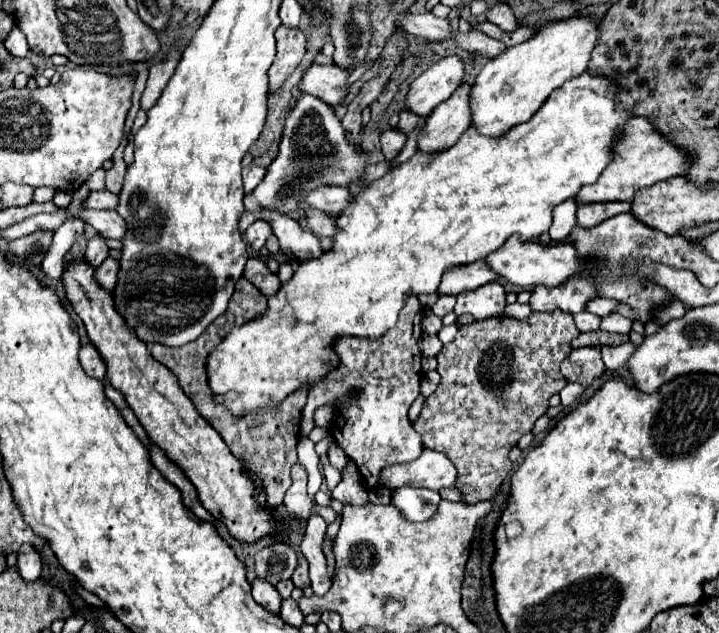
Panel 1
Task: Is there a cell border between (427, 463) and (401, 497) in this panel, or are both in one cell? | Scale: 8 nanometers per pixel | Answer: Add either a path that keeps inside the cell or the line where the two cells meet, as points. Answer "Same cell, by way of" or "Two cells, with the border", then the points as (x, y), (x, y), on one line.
Two cells, with the border (393, 491), (396, 488), (401, 488), (404, 486), (413, 486), (414, 488), (429, 488), (430, 490), (439, 491)

